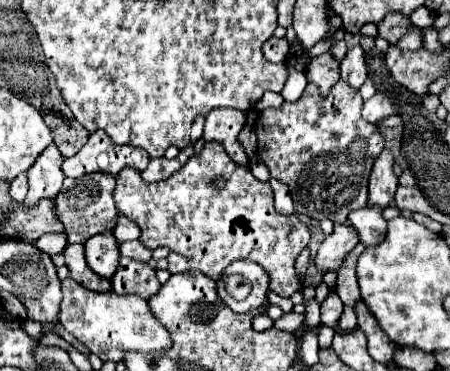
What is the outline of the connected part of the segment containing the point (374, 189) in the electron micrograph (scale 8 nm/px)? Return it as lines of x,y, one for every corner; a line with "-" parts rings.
382,151
382,155
376,159
372,173
370,173
368,207
386,209
394,201
394,193
398,189
398,177
394,175
392,165
394,165
392,153

